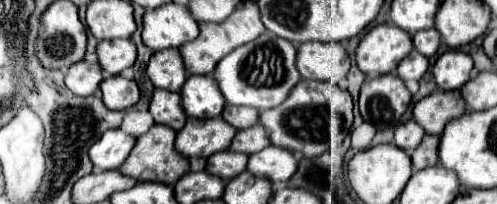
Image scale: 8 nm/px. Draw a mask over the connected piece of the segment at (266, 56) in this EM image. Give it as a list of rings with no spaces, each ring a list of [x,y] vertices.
[[[264,32],[256,40],[236,48],[228,56],[224,56],[214,72],[214,80],[228,104],[234,106],[252,106],[256,110],[268,110],[282,104],[294,84],[300,80],[296,70],[296,48],[292,42],[274,36],[274,32]]]

